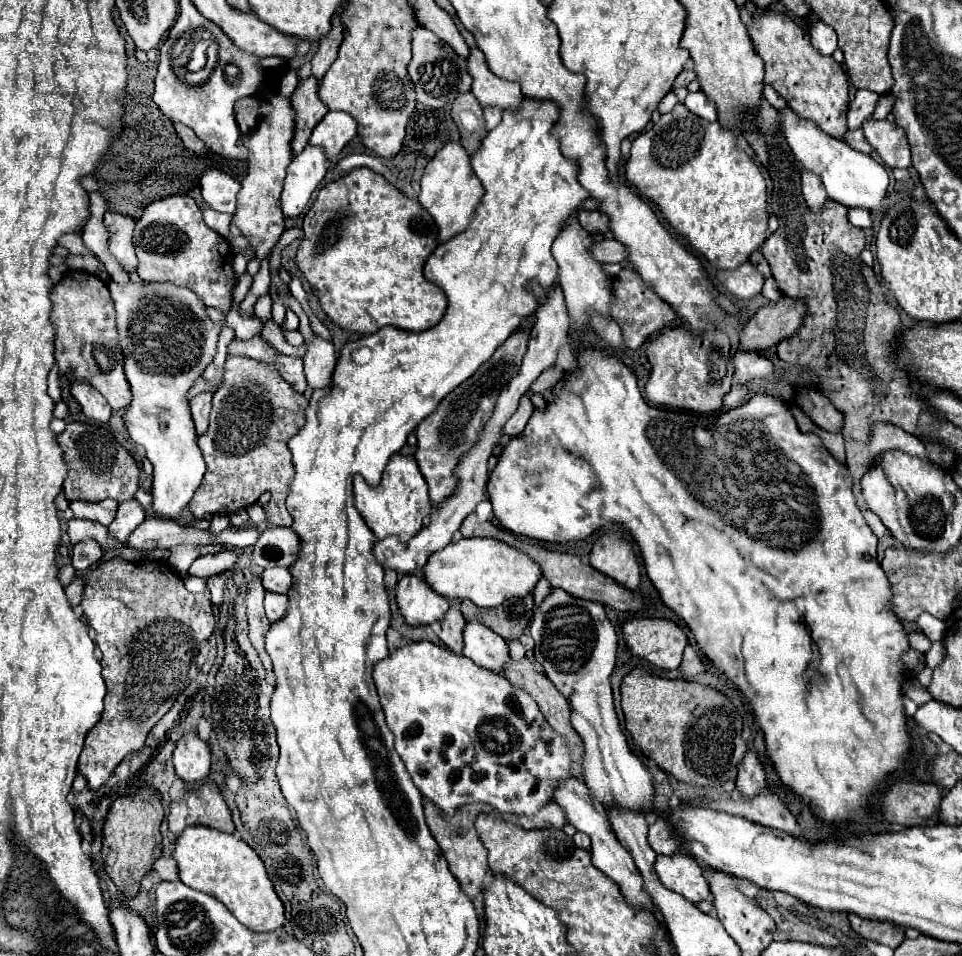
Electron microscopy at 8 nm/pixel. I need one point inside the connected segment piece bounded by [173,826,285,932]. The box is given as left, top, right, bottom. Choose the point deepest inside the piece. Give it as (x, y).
(220, 864)

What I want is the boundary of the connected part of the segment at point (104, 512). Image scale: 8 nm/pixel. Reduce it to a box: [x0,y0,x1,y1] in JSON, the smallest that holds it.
[69,500,117,526]

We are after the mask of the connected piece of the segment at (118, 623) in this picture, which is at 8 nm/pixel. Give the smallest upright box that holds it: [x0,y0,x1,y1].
[79,558,215,790]

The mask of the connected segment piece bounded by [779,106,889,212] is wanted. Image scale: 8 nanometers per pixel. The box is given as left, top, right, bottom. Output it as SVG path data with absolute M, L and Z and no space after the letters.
M789 106L779 110L779 124L781 132L795 156L795 160L809 172L817 174L825 184L827 196L847 208L867 208L871 212L883 212L885 208L885 194L889 186L887 170L875 162L871 156L853 150L843 140L837 140L825 134L815 122L807 118L799 118Z

